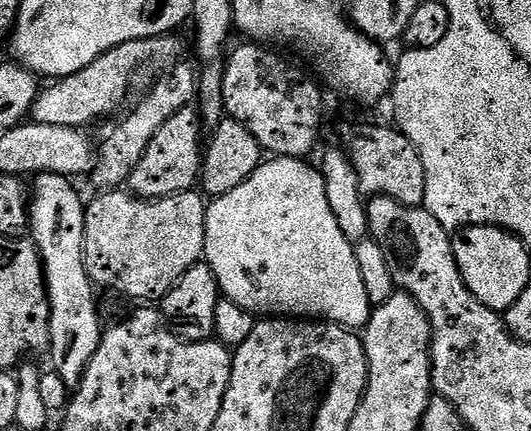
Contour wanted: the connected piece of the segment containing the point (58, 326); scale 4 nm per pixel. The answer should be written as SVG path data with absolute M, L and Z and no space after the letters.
M41 173L32 180L31 183L31 202L29 204L29 227L31 228L31 238L33 244L36 245L38 253L41 255L41 269L45 273L45 292L49 298L49 345L47 348L47 355L53 358L51 363L52 370L56 371L59 377L63 377L63 381L71 389L77 388L81 384L83 373L87 373L87 365L91 365L91 357L95 353L95 349L99 349L99 341L103 334L103 322L97 313L97 299L93 296L95 292L95 284L89 278L87 269L85 268L85 208L86 204L81 203L81 195L73 188L74 180L67 175L51 175L48 173Z

